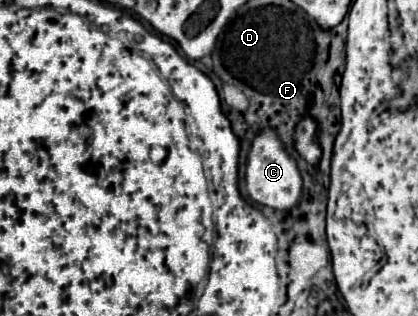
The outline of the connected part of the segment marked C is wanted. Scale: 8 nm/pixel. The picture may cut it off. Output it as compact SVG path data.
M271 128L261 130L251 142L251 150L247 154L245 180L248 195L253 202L259 202L275 210L289 210L299 202L303 186L299 168L295 160L285 152L277 132Z

